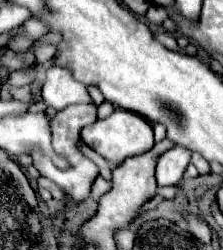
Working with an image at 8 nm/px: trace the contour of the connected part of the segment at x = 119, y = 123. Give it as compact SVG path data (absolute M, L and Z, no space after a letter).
M117 108L111 116L97 120L93 126L83 128L81 138L89 148L93 148L97 154L101 154L105 160L109 160L113 164L119 164L127 156L143 154L145 150L153 148L153 128L151 128L151 124L145 118L141 118L139 114L133 114L133 112L123 110L123 108Z

